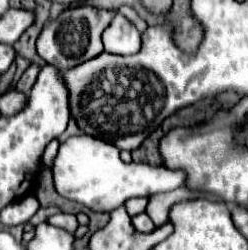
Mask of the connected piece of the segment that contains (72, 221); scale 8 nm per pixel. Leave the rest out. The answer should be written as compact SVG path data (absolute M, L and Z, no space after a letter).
M58 212L58 214L50 216L50 218L48 218L48 222L50 222L50 224L54 224L54 226L64 228L64 230L68 230L68 232L74 232L74 230L78 228L78 222L76 222L76 216L74 216L74 214Z

